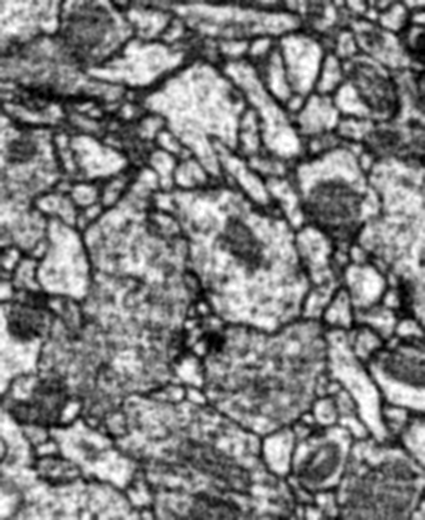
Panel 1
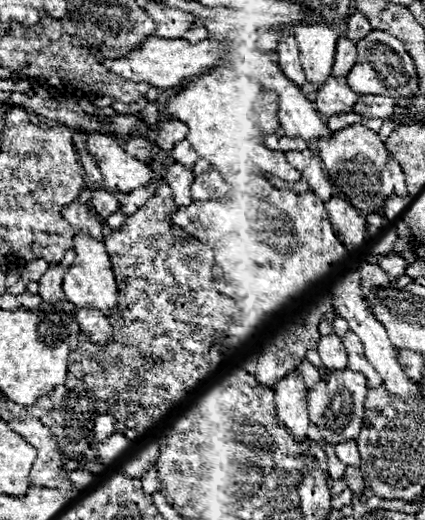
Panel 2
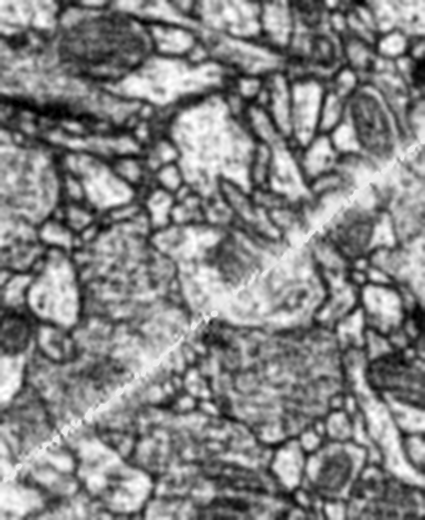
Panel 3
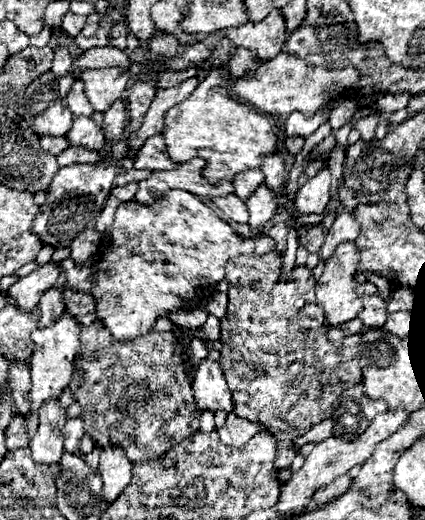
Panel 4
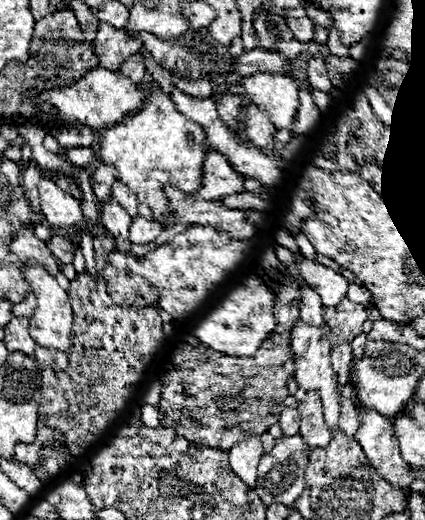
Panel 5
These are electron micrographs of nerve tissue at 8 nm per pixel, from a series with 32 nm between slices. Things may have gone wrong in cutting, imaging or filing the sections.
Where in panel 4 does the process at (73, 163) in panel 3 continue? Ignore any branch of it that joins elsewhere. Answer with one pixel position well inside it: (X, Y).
(316, 195)

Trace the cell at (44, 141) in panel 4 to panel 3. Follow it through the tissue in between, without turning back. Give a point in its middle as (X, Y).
(354, 170)

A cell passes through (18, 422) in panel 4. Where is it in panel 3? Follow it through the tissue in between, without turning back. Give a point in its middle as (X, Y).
(418, 448)

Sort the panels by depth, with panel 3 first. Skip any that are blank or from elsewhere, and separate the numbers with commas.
3, 2, 1, 5, 4

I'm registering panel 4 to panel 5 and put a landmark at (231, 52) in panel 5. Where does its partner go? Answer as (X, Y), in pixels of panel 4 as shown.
(136, 50)

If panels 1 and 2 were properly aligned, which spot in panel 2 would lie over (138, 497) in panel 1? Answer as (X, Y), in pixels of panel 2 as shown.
(151, 481)

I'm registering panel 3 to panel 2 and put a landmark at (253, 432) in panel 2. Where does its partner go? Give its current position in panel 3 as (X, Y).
(245, 480)

